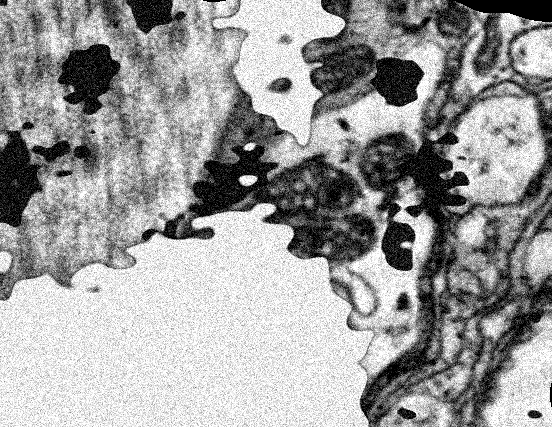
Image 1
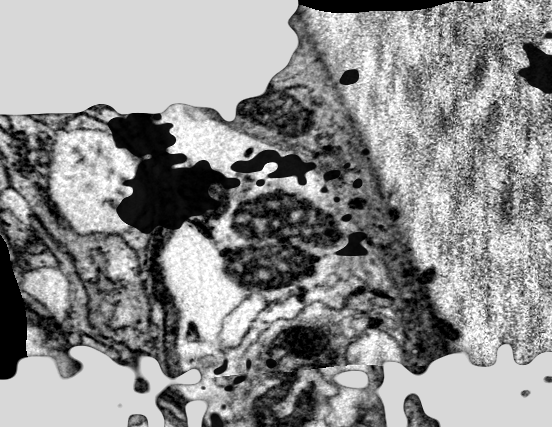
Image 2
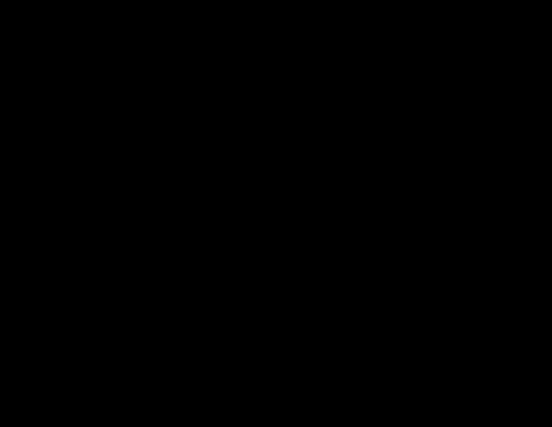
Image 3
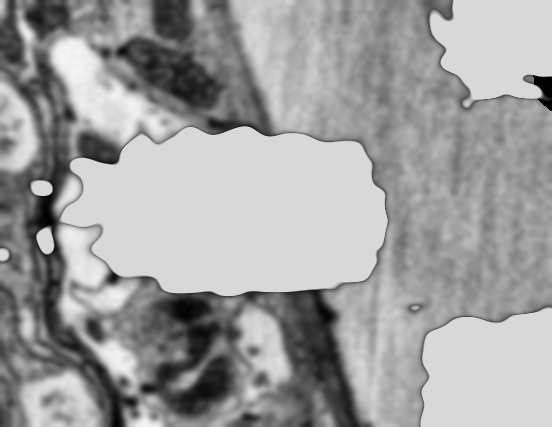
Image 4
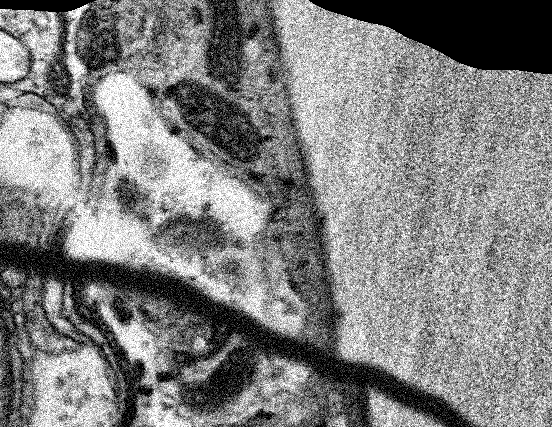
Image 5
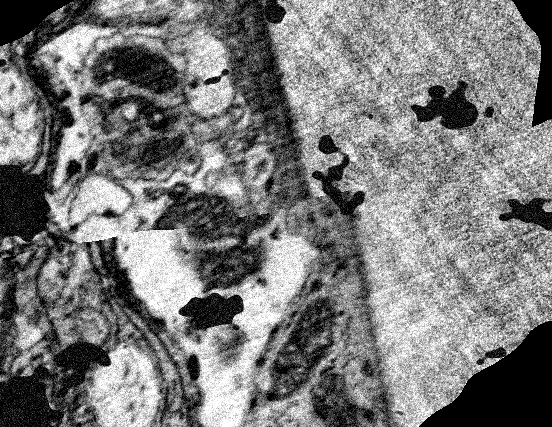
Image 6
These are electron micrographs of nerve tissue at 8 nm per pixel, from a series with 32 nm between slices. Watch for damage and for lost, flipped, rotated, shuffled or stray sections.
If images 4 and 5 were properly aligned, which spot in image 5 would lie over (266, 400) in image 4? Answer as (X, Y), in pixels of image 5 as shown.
(281, 396)

